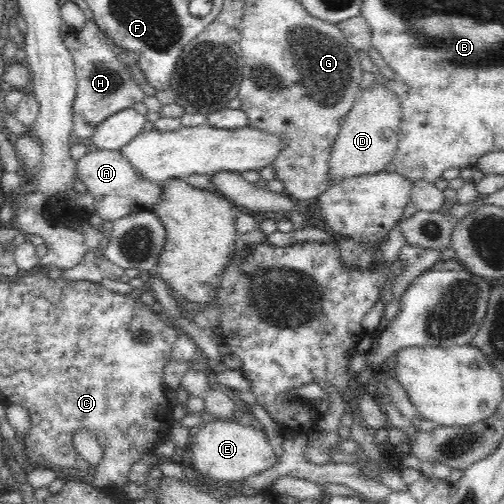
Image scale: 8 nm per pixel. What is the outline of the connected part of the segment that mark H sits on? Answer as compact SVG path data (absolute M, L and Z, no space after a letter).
M87 20L83 30L70 32L63 42L72 56L77 77L71 134L74 141L91 138L97 126L106 118L144 100L146 95L128 71L128 67L138 67L140 56L114 45L93 20Z

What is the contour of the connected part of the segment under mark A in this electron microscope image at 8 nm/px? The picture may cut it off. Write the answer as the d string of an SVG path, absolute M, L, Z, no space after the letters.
M88 151L77 162L77 175L78 180L85 184L86 192L94 197L94 204L97 207L98 214L97 220L102 226L106 226L110 222L134 212L152 211L155 204L161 199L161 185L150 182L145 176L138 173L119 151Z

